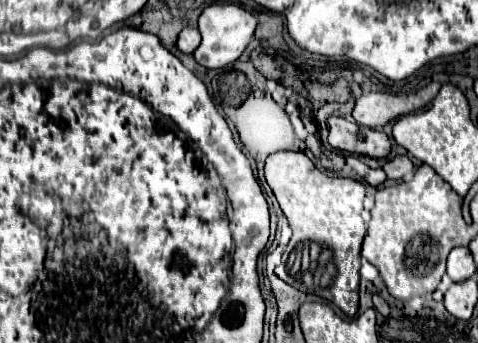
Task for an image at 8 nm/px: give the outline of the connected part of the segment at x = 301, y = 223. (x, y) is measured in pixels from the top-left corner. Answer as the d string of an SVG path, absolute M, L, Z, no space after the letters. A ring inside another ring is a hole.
M275 152L265 162L265 180L271 186L293 236L285 260L275 274L301 292L313 292L355 316L359 308L359 266L365 222L361 218L365 184L351 178L325 176L303 152Z

